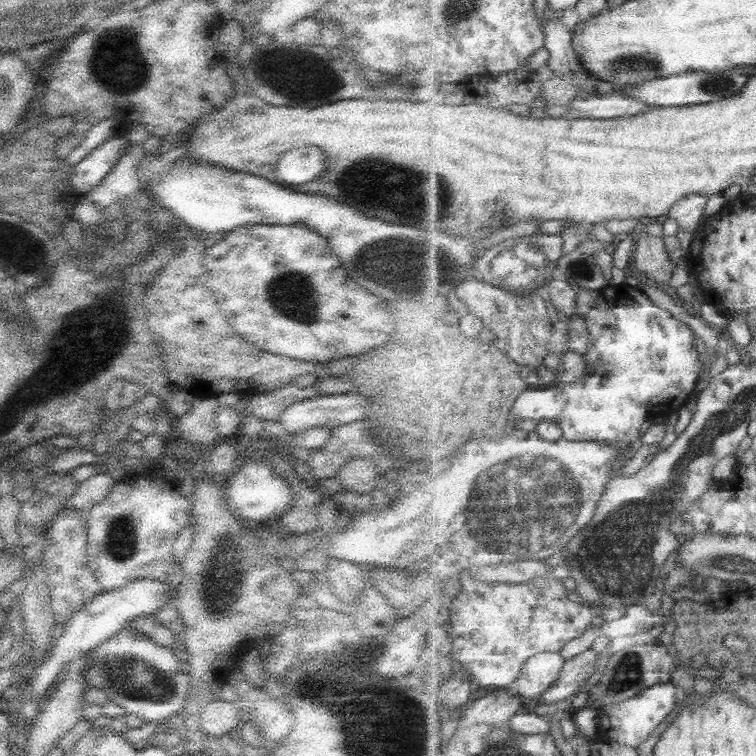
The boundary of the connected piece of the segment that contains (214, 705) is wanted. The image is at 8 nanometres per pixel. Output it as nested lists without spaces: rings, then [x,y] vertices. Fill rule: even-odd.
[[[219,698],[202,709],[203,730],[212,737],[222,737],[236,730],[246,716],[238,700],[222,701]]]

